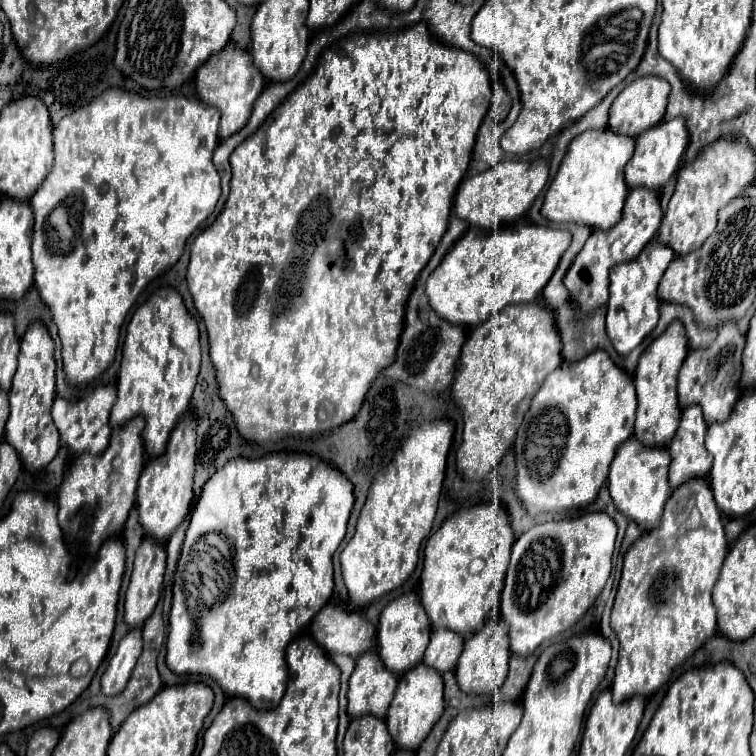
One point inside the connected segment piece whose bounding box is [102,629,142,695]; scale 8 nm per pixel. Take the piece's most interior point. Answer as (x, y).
(114, 680)

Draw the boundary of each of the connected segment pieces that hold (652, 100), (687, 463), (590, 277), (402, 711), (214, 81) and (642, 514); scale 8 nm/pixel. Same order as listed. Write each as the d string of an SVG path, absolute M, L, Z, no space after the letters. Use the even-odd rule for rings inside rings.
M648 75L648 77L634 79L630 85L626 85L622 89L622 93L614 99L614 103L610 107L610 125L608 125L610 131L620 133L620 135L638 137L640 133L644 133L646 129L650 129L662 121L662 117L666 113L668 95L670 95L670 85L662 77Z
M690 405L682 411L680 425L676 435L668 447L672 455L672 469L670 469L670 485L676 489L684 481L692 477L708 475L712 467L712 455L704 447L706 435L706 421L700 413L700 407Z
M644 187L630 189L626 203L624 203L620 223L614 225L612 229L606 229L606 231L594 229L592 235L588 237L588 241L584 243L582 251L574 259L572 267L568 269L568 273L564 277L564 285L570 291L572 303L576 307L584 309L586 313L592 313L592 311L604 307L608 301L608 285L610 285L608 273L610 273L610 269L618 263L632 261L656 237L658 227L660 227L660 219L662 219L660 193L654 189L644 189Z
M424 663L416 665L416 669L410 669L404 673L404 677L398 679L398 687L392 699L392 705L386 713L386 725L388 731L396 743L396 747L406 751L416 751L424 737L430 733L434 723L440 719L444 711L444 683L440 673L432 673L432 669L426 669Z
M230 41L222 51L214 53L196 71L198 97L208 105L214 105L222 113L220 129L218 129L220 139L228 139L248 123L248 117L252 115L254 103L260 97L264 85L266 85L264 75L260 73L260 69L256 69L256 65L252 65L252 57L248 57L248 49L238 47L234 41Z
M630 437L616 449L616 457L610 465L608 491L620 513L632 519L640 529L650 531L660 523L664 503L672 489L668 485L668 471L671 463L669 452L664 447L644 447L636 437Z

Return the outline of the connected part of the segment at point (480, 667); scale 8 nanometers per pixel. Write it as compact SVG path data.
M502 619L490 621L484 629L476 631L472 637L464 641L464 651L456 665L456 681L466 693L496 693L508 673L510 649L508 649L508 627Z

